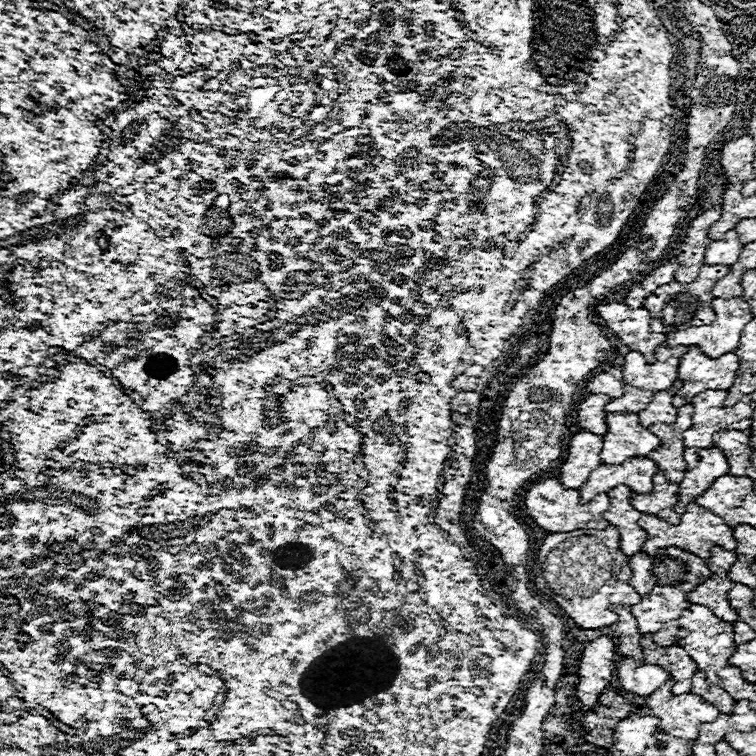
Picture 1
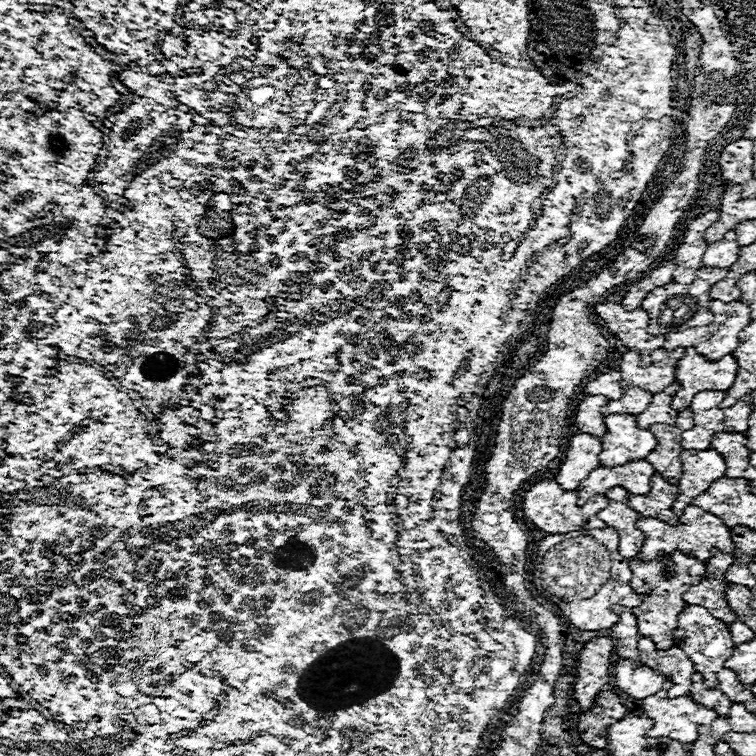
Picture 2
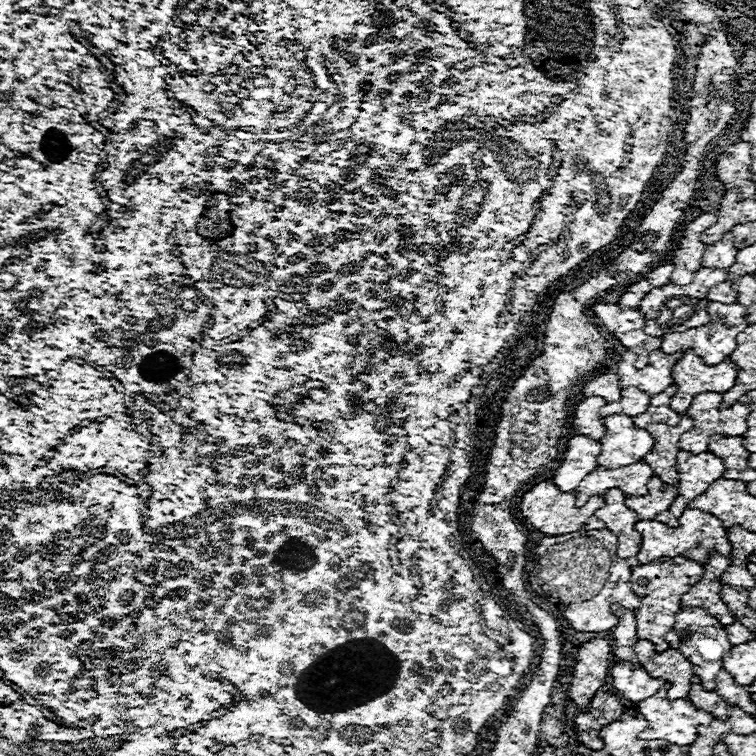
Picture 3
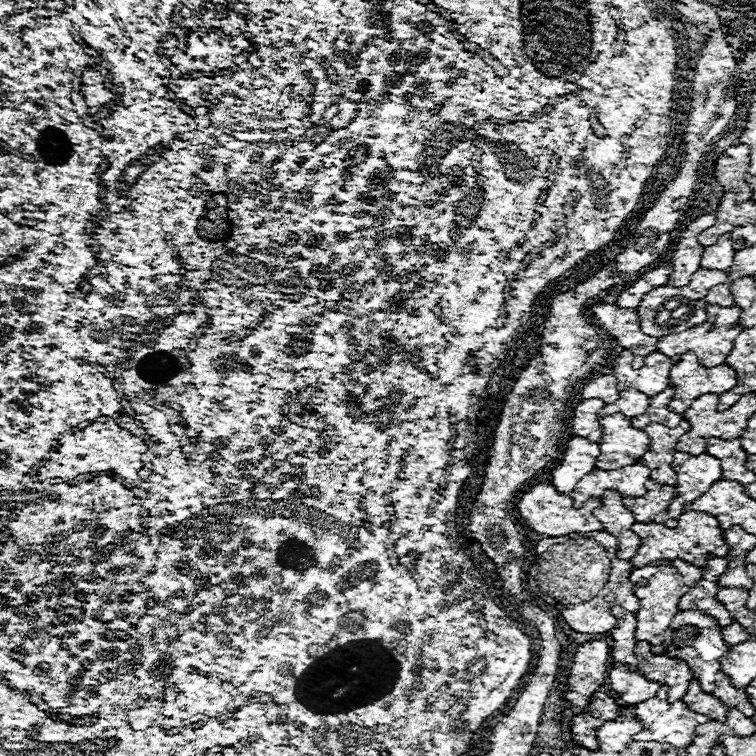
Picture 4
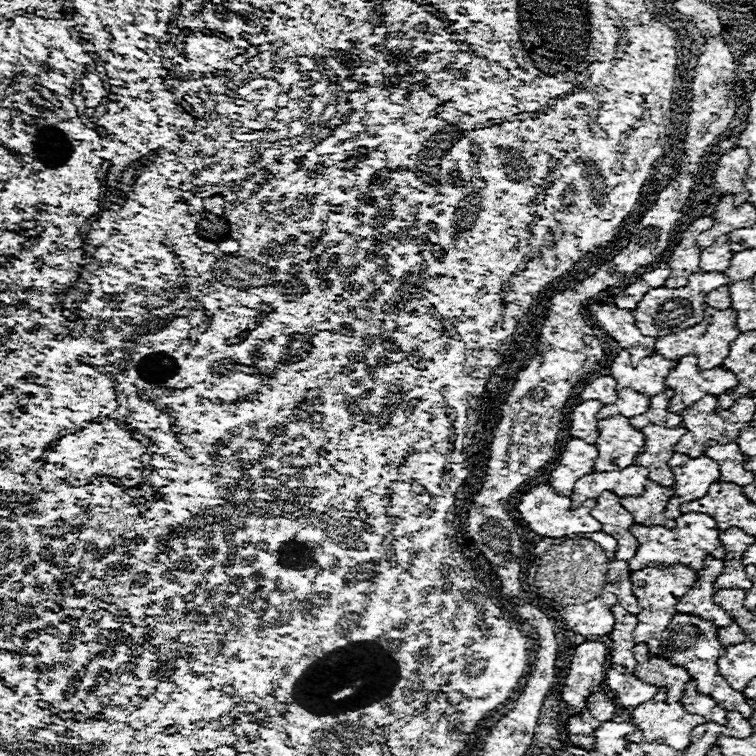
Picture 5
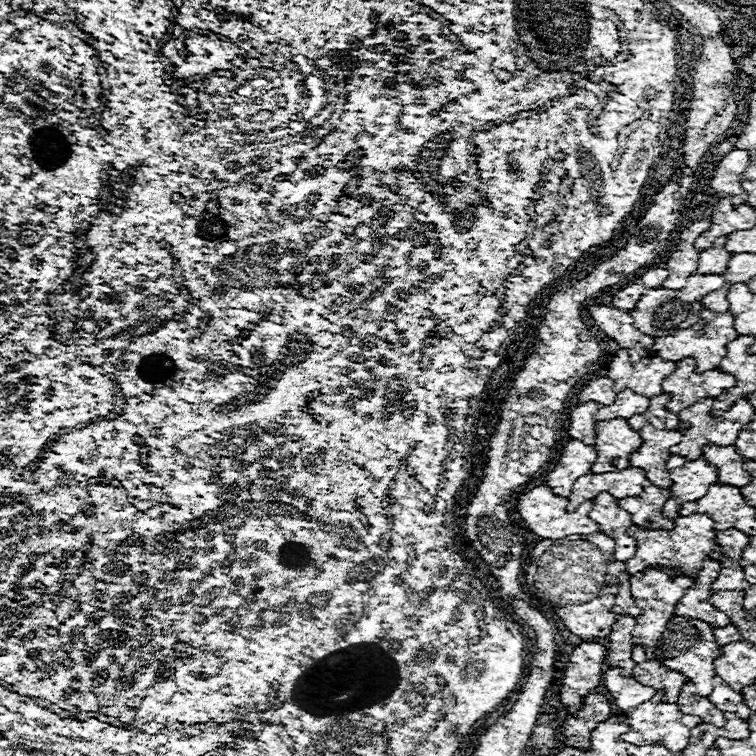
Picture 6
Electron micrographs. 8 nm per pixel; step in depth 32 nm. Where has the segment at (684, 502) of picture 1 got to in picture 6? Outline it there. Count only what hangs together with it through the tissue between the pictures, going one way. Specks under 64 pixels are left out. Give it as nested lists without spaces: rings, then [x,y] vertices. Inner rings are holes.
[[[670,456],[666,466],[672,470],[672,486],[662,514],[666,518],[676,518],[680,504],[706,496],[708,488],[716,482],[716,468],[710,466],[704,458],[688,462],[682,456]]]

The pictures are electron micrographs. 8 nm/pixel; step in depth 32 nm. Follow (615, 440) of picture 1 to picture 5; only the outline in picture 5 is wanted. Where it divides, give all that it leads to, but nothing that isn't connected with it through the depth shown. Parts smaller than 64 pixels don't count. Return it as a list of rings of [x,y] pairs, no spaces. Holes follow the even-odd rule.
[[[614,416],[606,420],[598,420],[598,458],[594,464],[594,472],[610,472],[622,470],[632,464],[634,456],[642,452],[644,434],[634,430],[628,424],[628,418]]]

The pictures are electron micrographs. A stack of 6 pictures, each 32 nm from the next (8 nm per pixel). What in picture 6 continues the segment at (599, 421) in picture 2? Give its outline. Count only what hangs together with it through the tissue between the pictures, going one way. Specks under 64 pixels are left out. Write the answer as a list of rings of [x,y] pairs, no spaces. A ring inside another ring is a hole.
[[[586,402],[576,406],[570,412],[570,428],[568,428],[568,436],[574,440],[580,440],[588,446],[594,446],[596,434],[594,434],[594,414],[600,410],[598,402]]]

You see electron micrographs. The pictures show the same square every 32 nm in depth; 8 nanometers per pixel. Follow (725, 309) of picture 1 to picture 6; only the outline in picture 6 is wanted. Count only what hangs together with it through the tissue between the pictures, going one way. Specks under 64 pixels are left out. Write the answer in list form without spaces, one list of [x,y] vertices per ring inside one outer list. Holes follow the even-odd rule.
[[[702,310],[700,312],[700,320],[686,328],[686,330],[676,330],[674,334],[670,336],[662,336],[662,338],[656,338],[654,340],[654,346],[652,346],[652,354],[654,356],[660,356],[662,360],[666,362],[676,362],[680,358],[694,358],[696,360],[696,372],[706,372],[706,370],[714,370],[718,366],[718,362],[724,358],[726,354],[726,346],[736,340],[738,334],[734,330],[734,318],[730,312],[724,312],[724,314],[712,314],[708,310]]]

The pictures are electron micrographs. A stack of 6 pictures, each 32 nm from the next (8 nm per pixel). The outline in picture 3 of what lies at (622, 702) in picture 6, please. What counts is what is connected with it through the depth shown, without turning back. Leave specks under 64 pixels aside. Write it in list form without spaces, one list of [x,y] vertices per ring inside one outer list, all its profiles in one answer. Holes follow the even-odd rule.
[[[630,662],[614,664],[610,668],[610,678],[612,686],[622,694],[622,698],[634,704],[654,696],[664,686],[664,680],[650,678],[642,668],[632,666]]]

